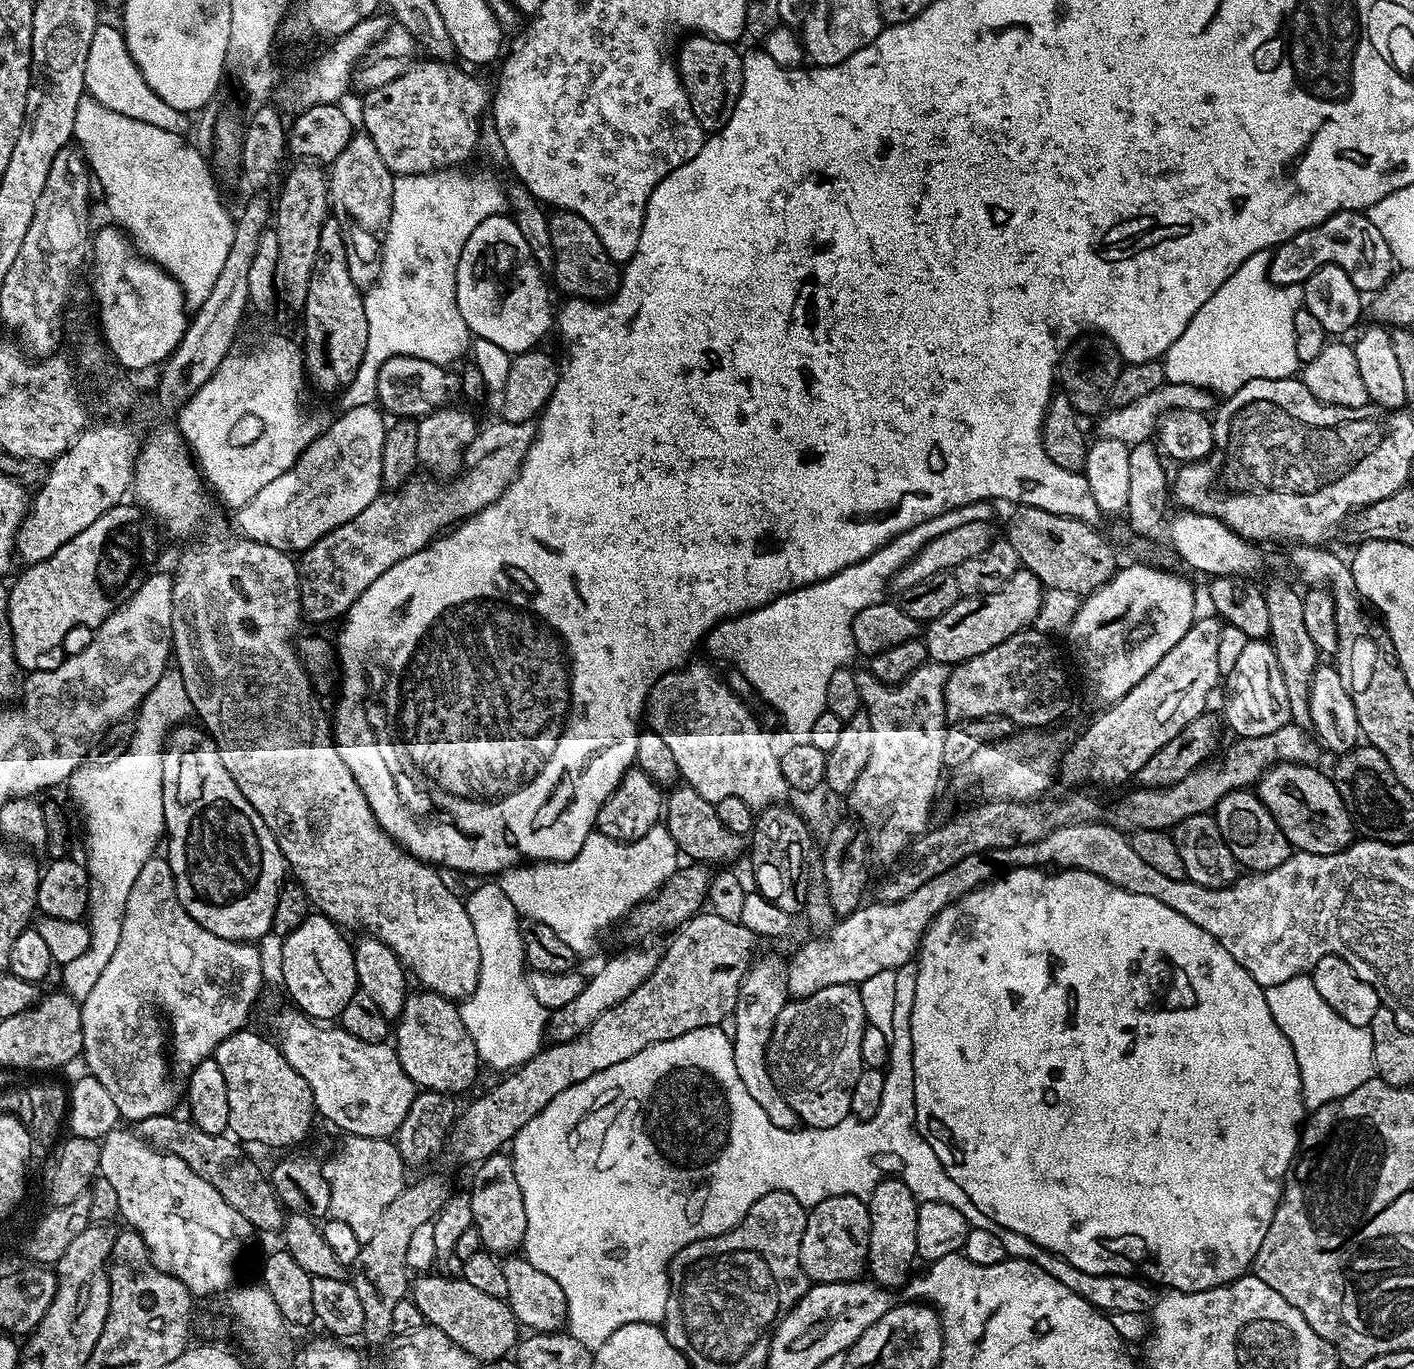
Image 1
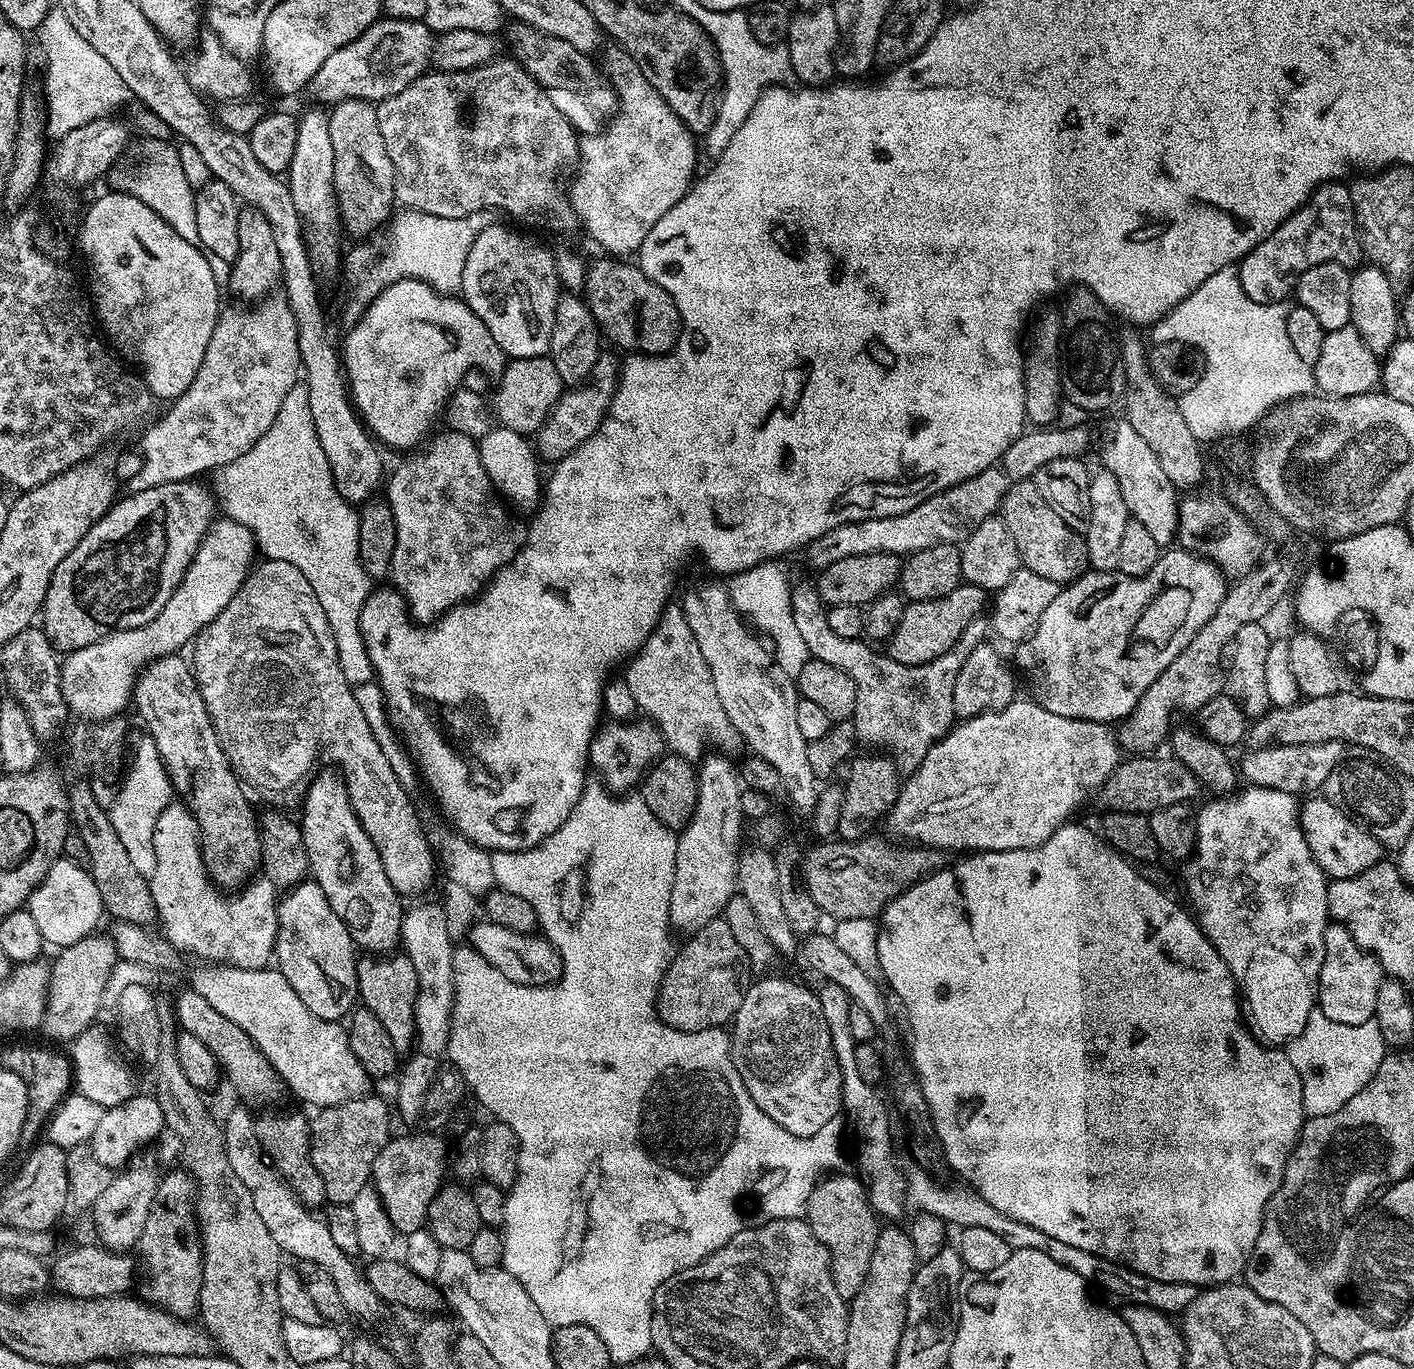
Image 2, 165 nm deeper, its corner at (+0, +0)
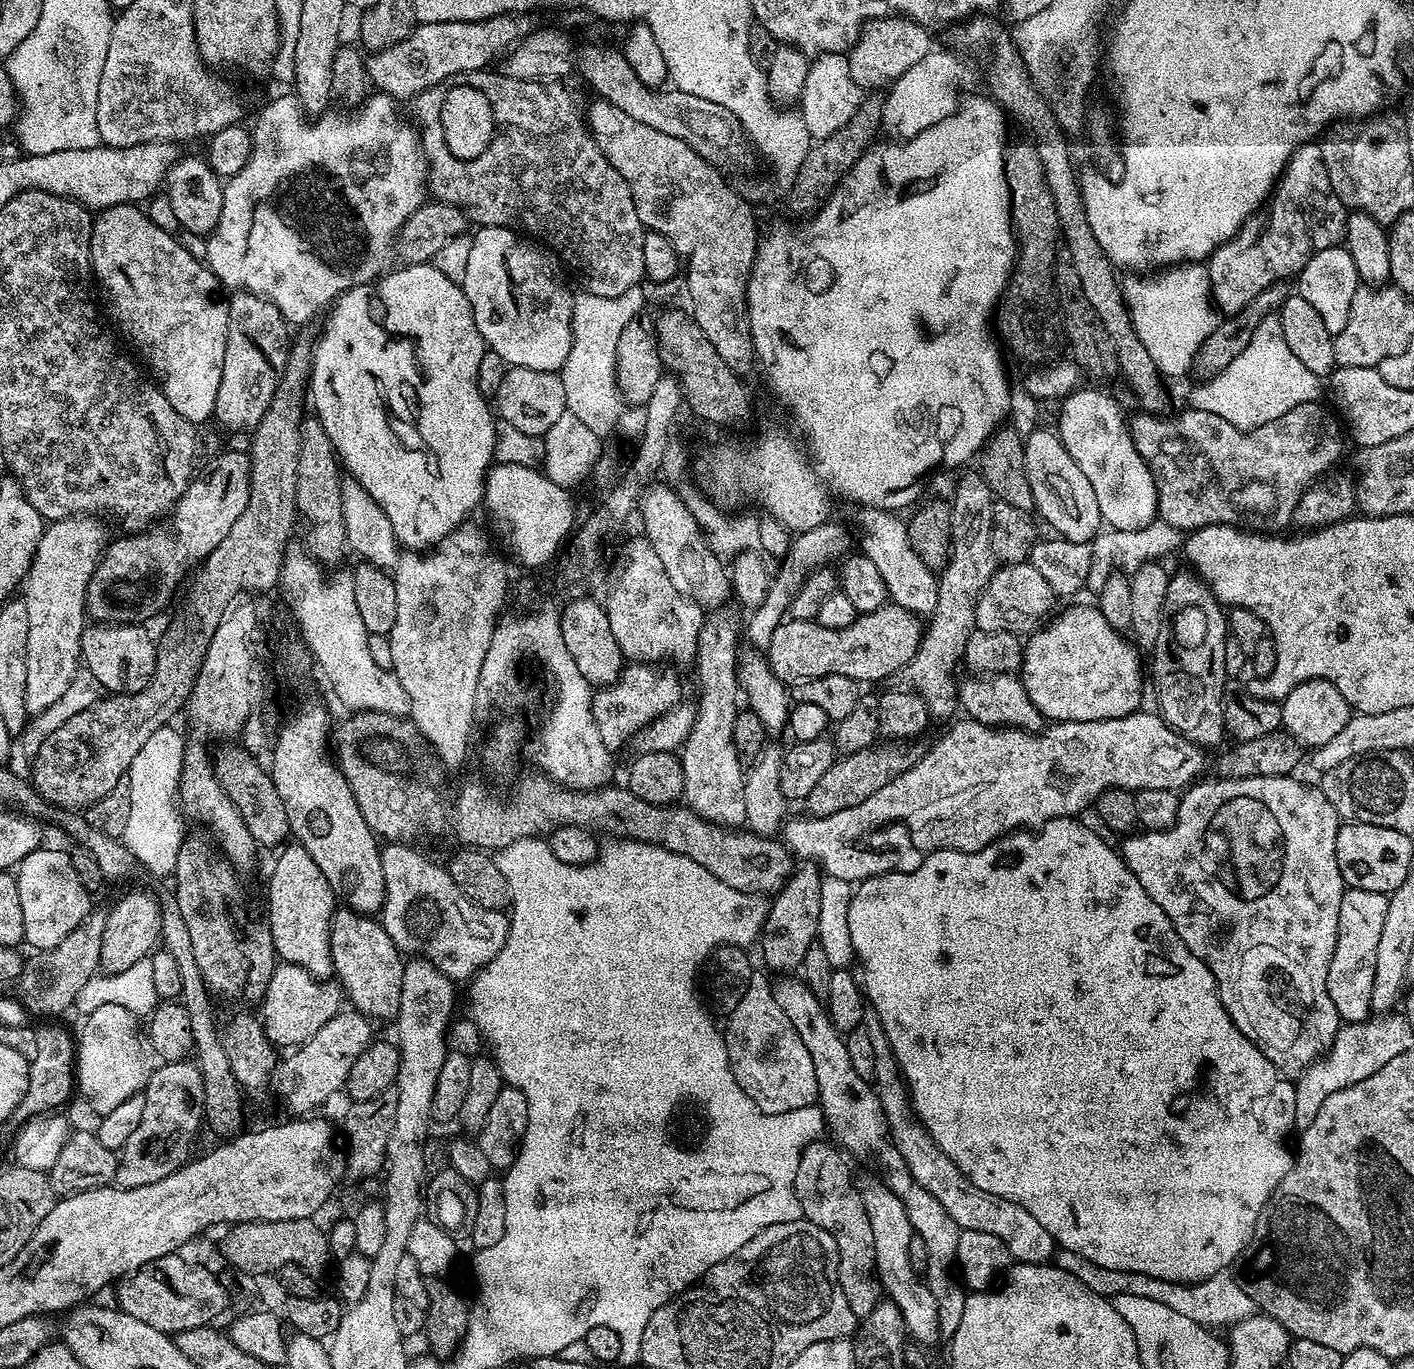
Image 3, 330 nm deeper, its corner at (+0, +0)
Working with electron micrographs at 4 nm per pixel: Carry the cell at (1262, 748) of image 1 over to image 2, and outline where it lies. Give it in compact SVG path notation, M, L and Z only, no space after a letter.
M1322 742L1321 744L1273 744L1267 748L1252 748L1238 768L1248 779L1249 785L1270 790L1282 790L1293 794L1316 794L1321 791L1330 778L1330 770L1346 755L1345 745L1340 742Z

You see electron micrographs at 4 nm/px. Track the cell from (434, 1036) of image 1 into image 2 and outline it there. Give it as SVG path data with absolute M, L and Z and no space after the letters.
M403 954L361 955L356 961L356 986L359 1003L382 1022L390 1042L394 1042L394 1050L407 1053L416 1039L416 991L420 989L414 962Z

